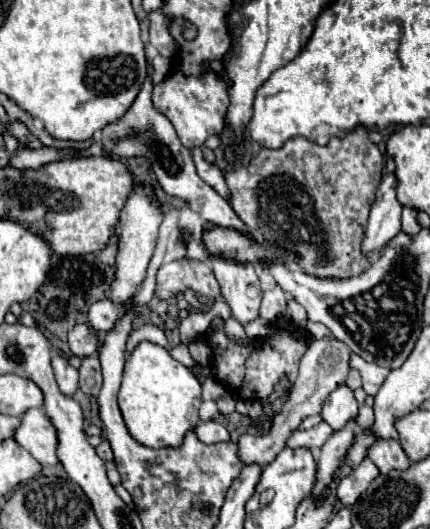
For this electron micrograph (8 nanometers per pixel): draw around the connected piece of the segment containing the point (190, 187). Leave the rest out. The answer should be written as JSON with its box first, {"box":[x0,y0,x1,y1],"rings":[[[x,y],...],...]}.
{"box":[100,75,248,231],"rings":[[[148,75],[142,91],[138,93],[138,97],[132,103],[132,107],[128,109],[128,113],[122,119],[118,119],[118,121],[114,121],[102,129],[100,141],[106,149],[106,153],[118,155],[118,157],[134,157],[134,155],[146,157],[152,163],[152,171],[156,173],[156,179],[158,179],[160,187],[164,189],[164,193],[184,199],[190,205],[190,209],[196,211],[208,223],[248,231],[246,225],[238,219],[238,215],[230,207],[230,203],[224,201],[224,197],[220,197],[208,183],[204,183],[198,177],[196,167],[194,167],[192,157],[190,157],[190,151],[176,137],[172,123],[162,113],[158,113],[154,109],[150,97],[152,97],[152,79]]]}

